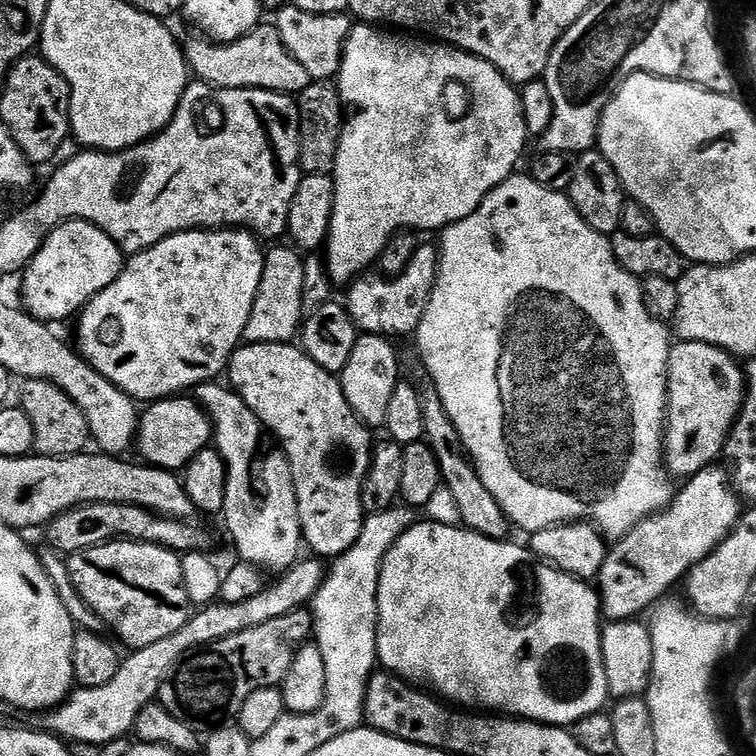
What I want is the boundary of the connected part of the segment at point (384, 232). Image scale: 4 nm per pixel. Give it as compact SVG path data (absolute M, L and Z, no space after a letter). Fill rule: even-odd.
M353 23L352 32L344 47L344 61L340 67L338 87L340 98L351 115L345 119L344 128L340 131L340 145L334 173L336 182L334 210L332 211L332 225L326 241L326 253L328 252L326 276L331 283L333 280L334 283L341 284L341 286L347 286L357 276L367 273L371 269L368 267L371 264L373 267L379 261L386 242L390 242L395 232L419 230L421 233L432 231L435 233L437 230L449 228L454 222L474 214L474 210L478 210L486 194L493 192L501 182L517 171L516 163L519 162L524 147L530 143L526 122L522 118L520 93L510 81L490 62L472 56L469 52L462 51L461 48L454 48L451 44L437 42L432 38L413 38L408 34L393 34L376 24Z

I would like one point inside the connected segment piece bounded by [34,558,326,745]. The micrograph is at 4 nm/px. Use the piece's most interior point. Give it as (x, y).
(97, 715)

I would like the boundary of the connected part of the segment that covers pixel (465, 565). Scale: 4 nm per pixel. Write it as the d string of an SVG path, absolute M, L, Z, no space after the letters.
M424 520L421 524L409 523L407 530L394 542L394 546L390 546L378 582L376 632L379 667L407 680L413 686L427 686L437 697L464 710L483 710L488 714L503 714L509 718L536 720L540 724L557 726L571 726L590 714L605 711L610 697L606 666L602 662L602 613L597 589L589 581L579 580L577 576L560 572L552 565L545 564L532 553L531 547L524 545L523 548L522 545L512 544L508 540L491 540L482 534L471 532L466 527L453 524L439 524L436 520Z

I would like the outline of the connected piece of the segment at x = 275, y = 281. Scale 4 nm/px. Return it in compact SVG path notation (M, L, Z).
M269 247L265 251L258 298L254 298L254 310L250 310L250 322L246 322L244 331L244 340L249 344L286 344L295 341L301 331L306 316L304 279L310 272L304 269L305 257L295 247L287 247Z

